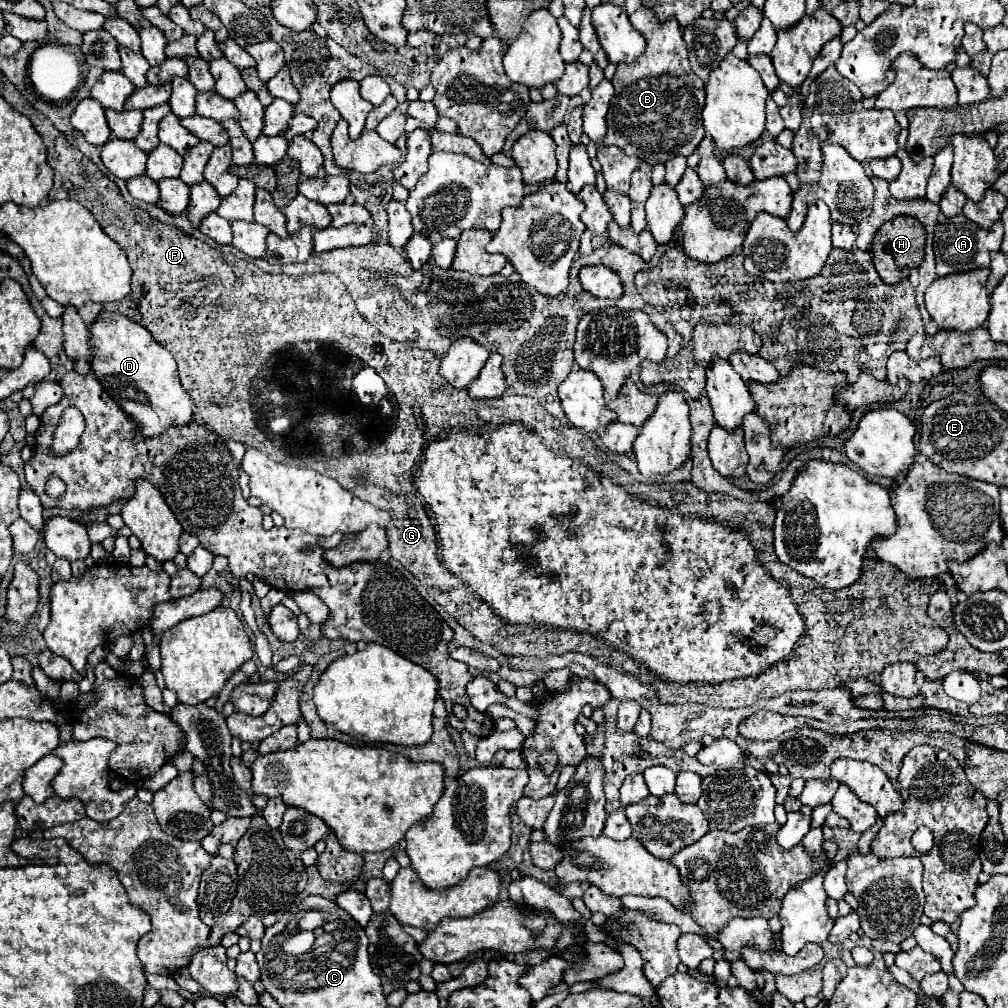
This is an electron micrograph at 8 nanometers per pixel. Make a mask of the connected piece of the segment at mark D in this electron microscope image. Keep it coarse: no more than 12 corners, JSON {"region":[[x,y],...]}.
{"region":[[102,310],[98,382],[146,436],[192,422],[176,362],[144,326]]}

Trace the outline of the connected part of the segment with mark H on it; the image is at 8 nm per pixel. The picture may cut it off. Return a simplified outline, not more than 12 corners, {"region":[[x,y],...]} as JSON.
{"region":[[910,216],[878,230],[874,268],[918,266],[926,230]]}

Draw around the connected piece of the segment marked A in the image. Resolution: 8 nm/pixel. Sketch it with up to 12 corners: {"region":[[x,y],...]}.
{"region":[[966,216],[934,232],[938,276],[990,266],[1004,228]]}

